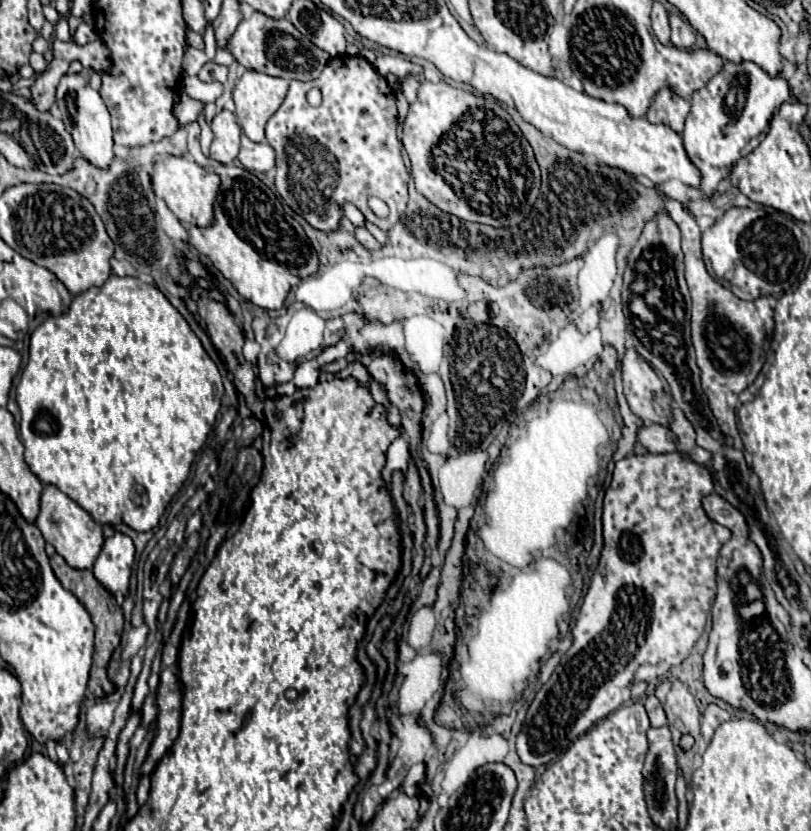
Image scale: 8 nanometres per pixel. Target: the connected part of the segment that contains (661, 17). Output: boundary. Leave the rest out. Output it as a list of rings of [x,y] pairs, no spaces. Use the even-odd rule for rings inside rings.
[[[659,1],[653,3],[651,21],[653,21],[653,31],[655,31],[657,39],[659,39],[663,45],[669,45],[669,43],[671,43],[671,41],[669,41],[669,33],[671,33],[671,29],[669,29],[669,15],[667,15],[667,9],[665,9]]]

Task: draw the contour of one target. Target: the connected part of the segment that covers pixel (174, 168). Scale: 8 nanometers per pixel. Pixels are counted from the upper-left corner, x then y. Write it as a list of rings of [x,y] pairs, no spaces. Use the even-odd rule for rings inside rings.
[[[165,157],[155,161],[151,171],[151,189],[155,197],[163,199],[167,207],[177,215],[183,223],[195,223],[199,227],[207,227],[213,221],[213,201],[219,189],[219,175],[205,171],[195,161],[185,157]]]

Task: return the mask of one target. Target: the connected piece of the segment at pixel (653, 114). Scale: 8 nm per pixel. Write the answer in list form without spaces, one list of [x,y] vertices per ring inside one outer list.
[[[663,87],[655,93],[653,103],[651,103],[645,117],[651,123],[665,123],[671,129],[675,129],[677,133],[681,133],[689,111],[691,111],[689,99],[683,99],[675,91],[671,91],[669,87]]]

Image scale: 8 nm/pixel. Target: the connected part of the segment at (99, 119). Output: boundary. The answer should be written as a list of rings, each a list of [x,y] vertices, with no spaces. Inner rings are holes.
[[[83,69],[75,75],[63,75],[57,87],[57,107],[61,111],[61,121],[65,123],[67,133],[73,137],[73,143],[81,157],[91,163],[93,167],[107,171],[115,159],[113,155],[113,133],[111,133],[111,119],[107,107],[103,105],[97,91],[89,87],[89,71]]]

